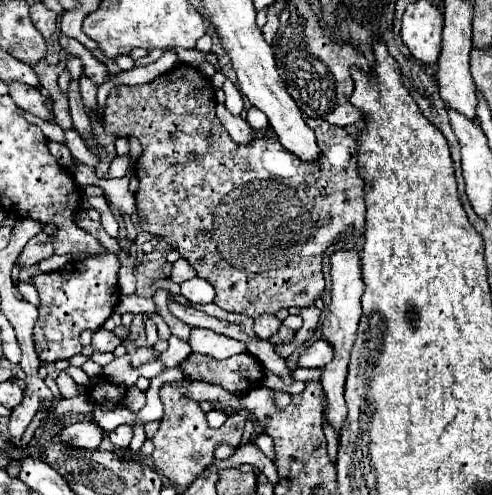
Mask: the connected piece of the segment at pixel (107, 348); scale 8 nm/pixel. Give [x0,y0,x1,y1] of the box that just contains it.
[93,328,121,352]

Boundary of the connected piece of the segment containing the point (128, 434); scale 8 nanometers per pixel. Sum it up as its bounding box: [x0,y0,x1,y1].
[109,426,133,448]

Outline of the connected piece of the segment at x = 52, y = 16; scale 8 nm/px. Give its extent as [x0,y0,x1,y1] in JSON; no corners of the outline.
[31,2,59,38]

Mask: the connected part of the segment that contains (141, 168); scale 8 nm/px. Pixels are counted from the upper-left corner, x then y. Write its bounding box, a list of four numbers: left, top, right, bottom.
[105,64,365,318]

